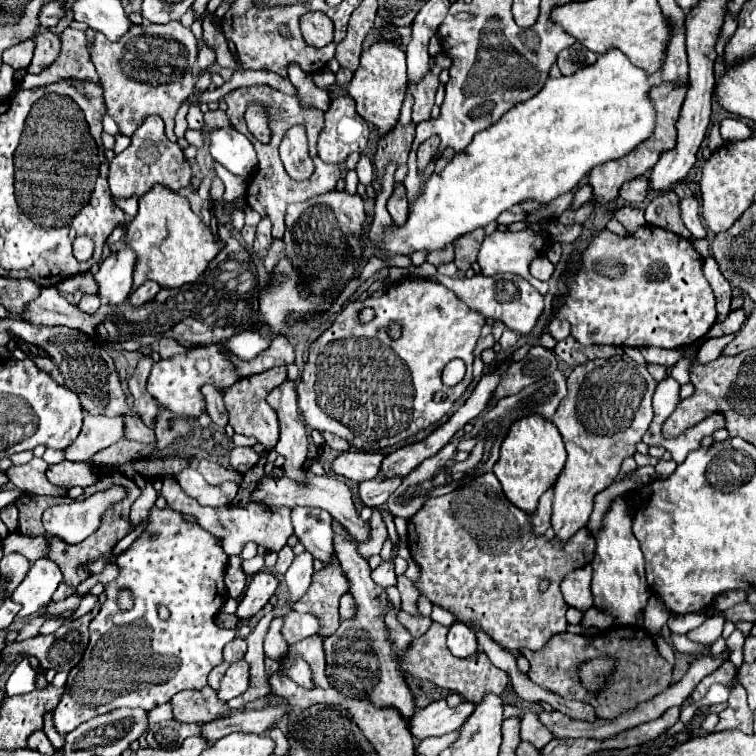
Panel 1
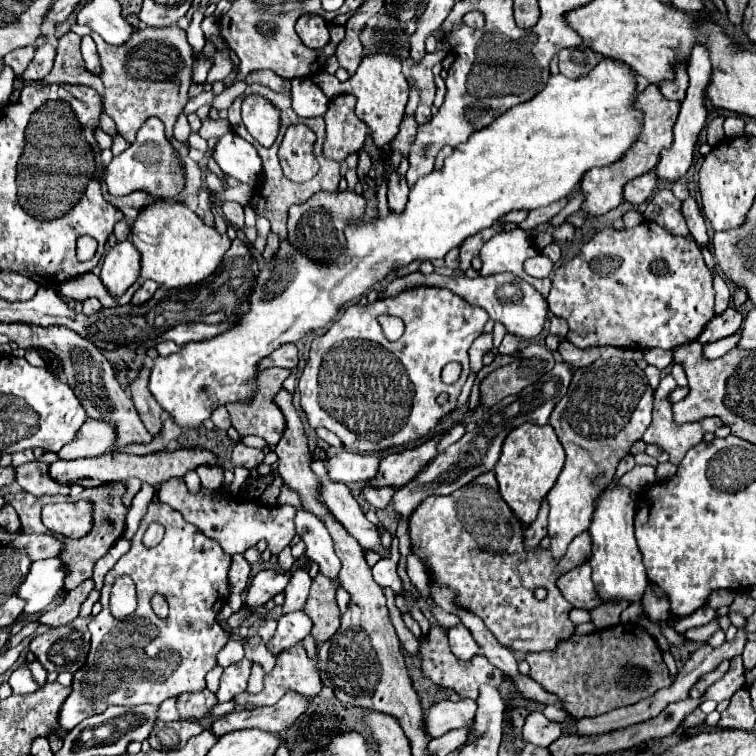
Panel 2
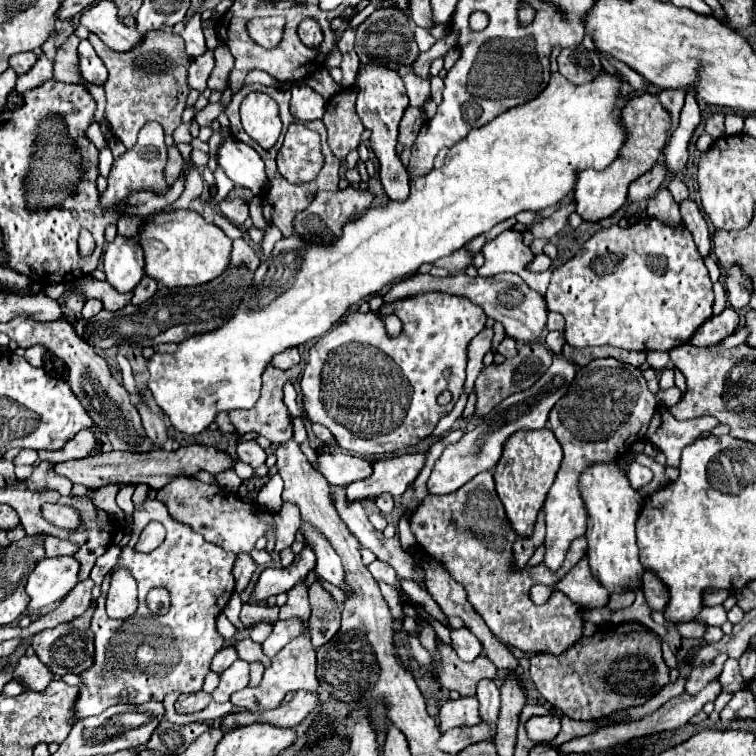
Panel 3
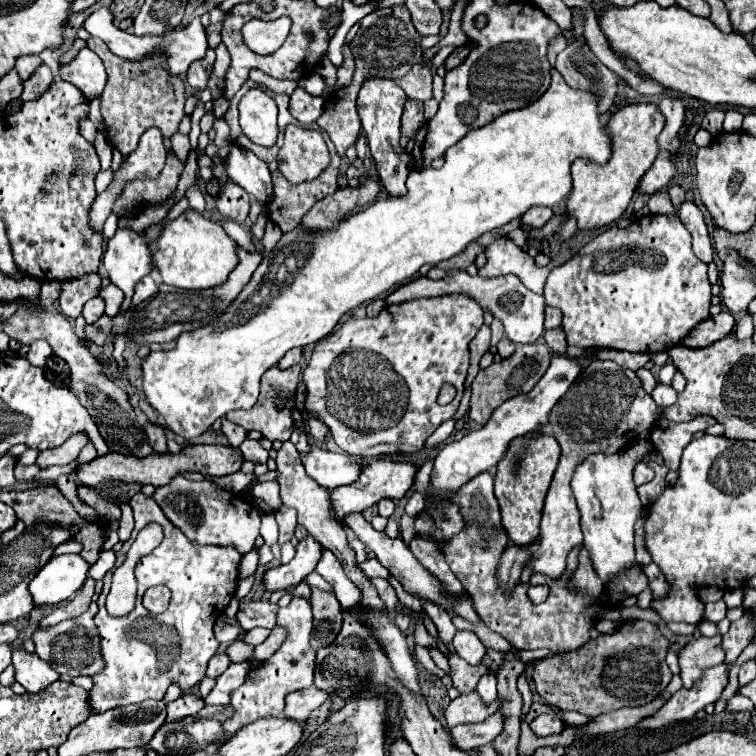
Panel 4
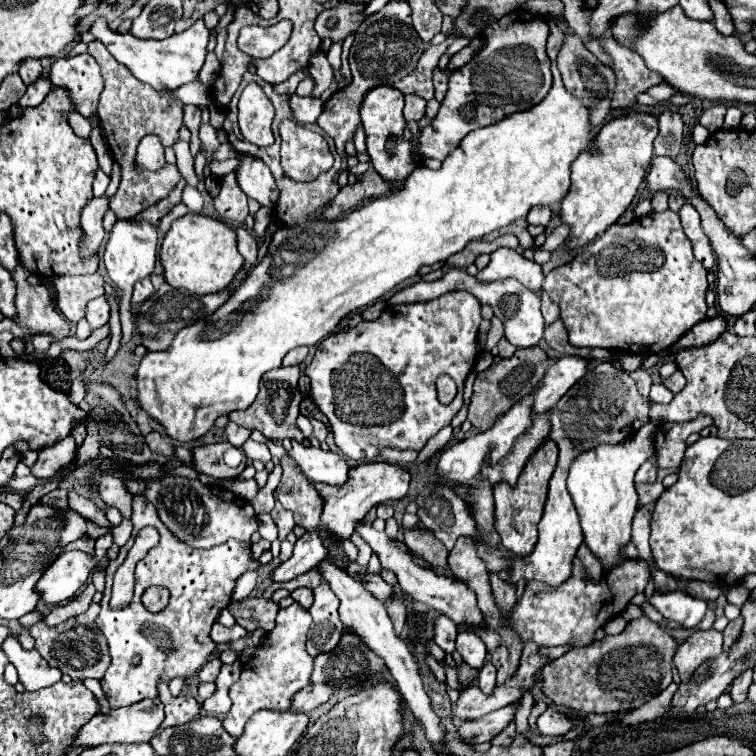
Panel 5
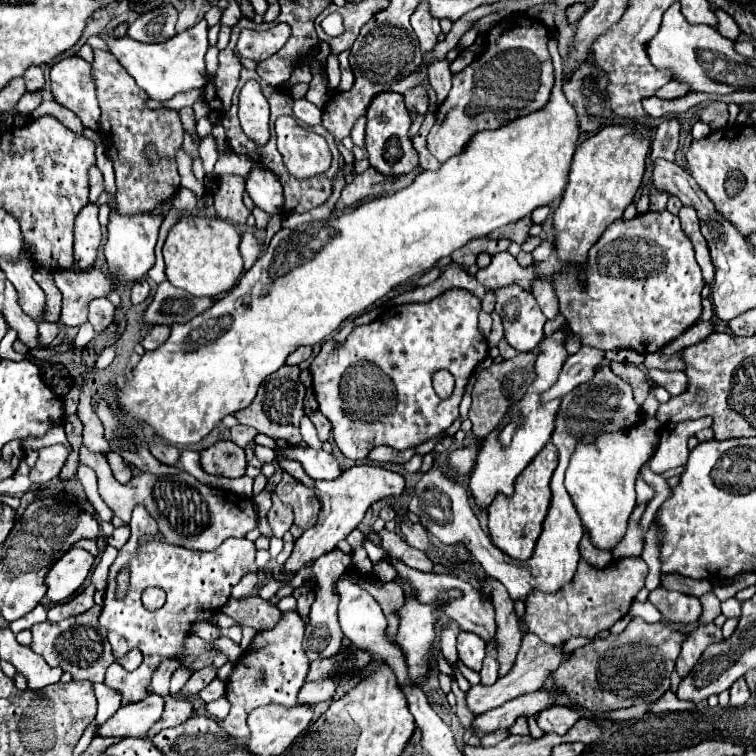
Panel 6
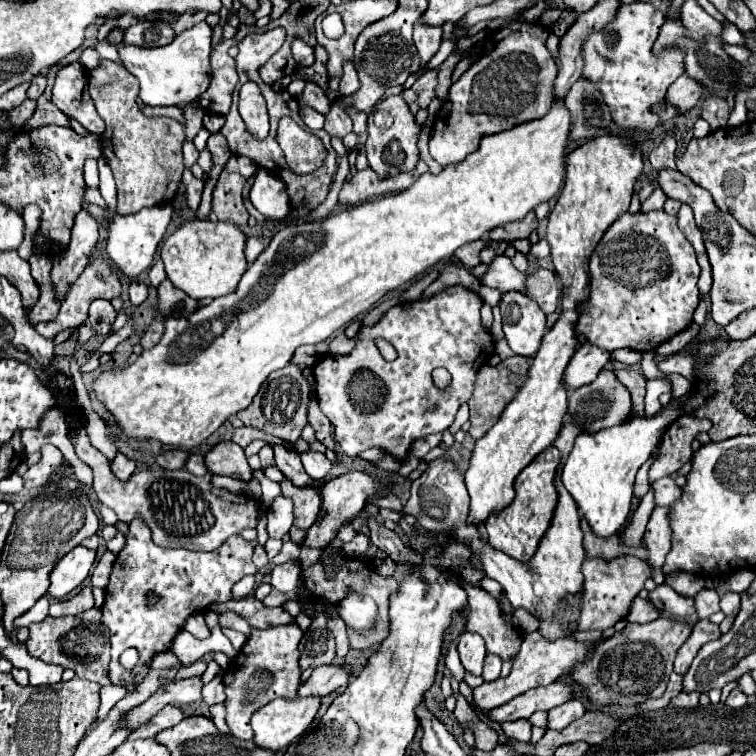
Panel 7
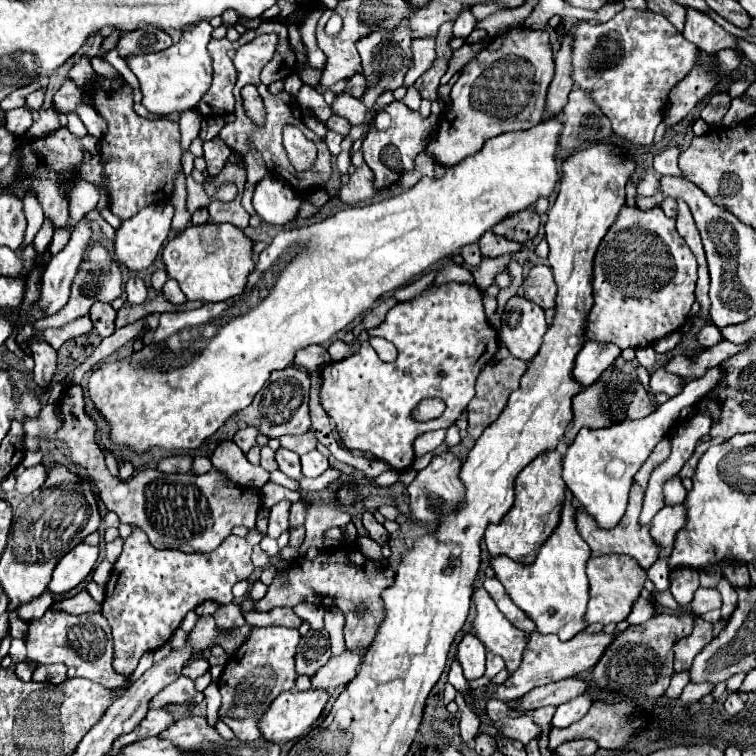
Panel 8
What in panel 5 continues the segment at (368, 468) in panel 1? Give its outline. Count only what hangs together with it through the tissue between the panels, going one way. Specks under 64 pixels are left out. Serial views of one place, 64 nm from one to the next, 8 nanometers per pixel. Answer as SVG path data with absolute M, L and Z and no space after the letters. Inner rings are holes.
M292 442L292 448L288 452L282 446L274 444L274 456L282 458L284 454L292 456L294 462L300 466L300 470L306 474L306 478L312 482L342 484L342 480L346 480L346 474L350 470L342 456L330 450L302 446L298 442Z

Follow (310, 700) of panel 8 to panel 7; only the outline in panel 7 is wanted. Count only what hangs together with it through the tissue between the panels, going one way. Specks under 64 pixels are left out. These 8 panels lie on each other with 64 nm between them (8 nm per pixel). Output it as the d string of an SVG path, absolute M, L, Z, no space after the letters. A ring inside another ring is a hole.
M318 696L276 698L252 716L254 742L262 748L280 750L306 732L320 708Z

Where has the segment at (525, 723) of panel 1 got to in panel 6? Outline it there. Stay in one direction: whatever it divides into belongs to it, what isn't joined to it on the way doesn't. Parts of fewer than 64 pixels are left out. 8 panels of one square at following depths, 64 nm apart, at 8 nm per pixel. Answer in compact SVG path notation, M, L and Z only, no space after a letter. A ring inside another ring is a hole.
M554 706L554 708L548 708L546 712L540 712L538 726L544 732L566 734L570 730L570 726L574 726L574 722L580 716L582 716L582 712L578 708L572 708L572 706Z

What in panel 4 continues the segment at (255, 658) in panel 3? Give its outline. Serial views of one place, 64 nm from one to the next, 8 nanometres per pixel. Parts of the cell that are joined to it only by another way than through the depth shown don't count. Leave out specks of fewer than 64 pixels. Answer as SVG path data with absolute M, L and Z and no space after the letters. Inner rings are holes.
M236 640L226 648L226 656L230 658L230 662L240 662L240 660L248 660L252 656L252 650L254 650L254 646L250 646L242 640Z

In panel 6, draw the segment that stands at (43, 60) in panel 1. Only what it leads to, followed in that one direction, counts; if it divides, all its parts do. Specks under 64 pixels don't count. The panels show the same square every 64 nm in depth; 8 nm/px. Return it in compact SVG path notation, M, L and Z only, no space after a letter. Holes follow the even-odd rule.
M26 92L26 94L22 96L22 100L16 104L16 112L18 112L18 114L32 114L32 112L40 106L40 102L42 102L40 92L34 92L34 94Z

